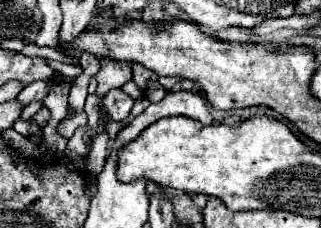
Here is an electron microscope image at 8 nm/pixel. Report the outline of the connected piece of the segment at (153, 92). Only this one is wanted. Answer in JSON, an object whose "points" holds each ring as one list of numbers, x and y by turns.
{"points":[[148,80,144,94,146,94,146,98,148,98,150,102,158,102,160,98,164,98,166,90,164,90,164,88,162,88,158,82,152,82,152,80]]}

